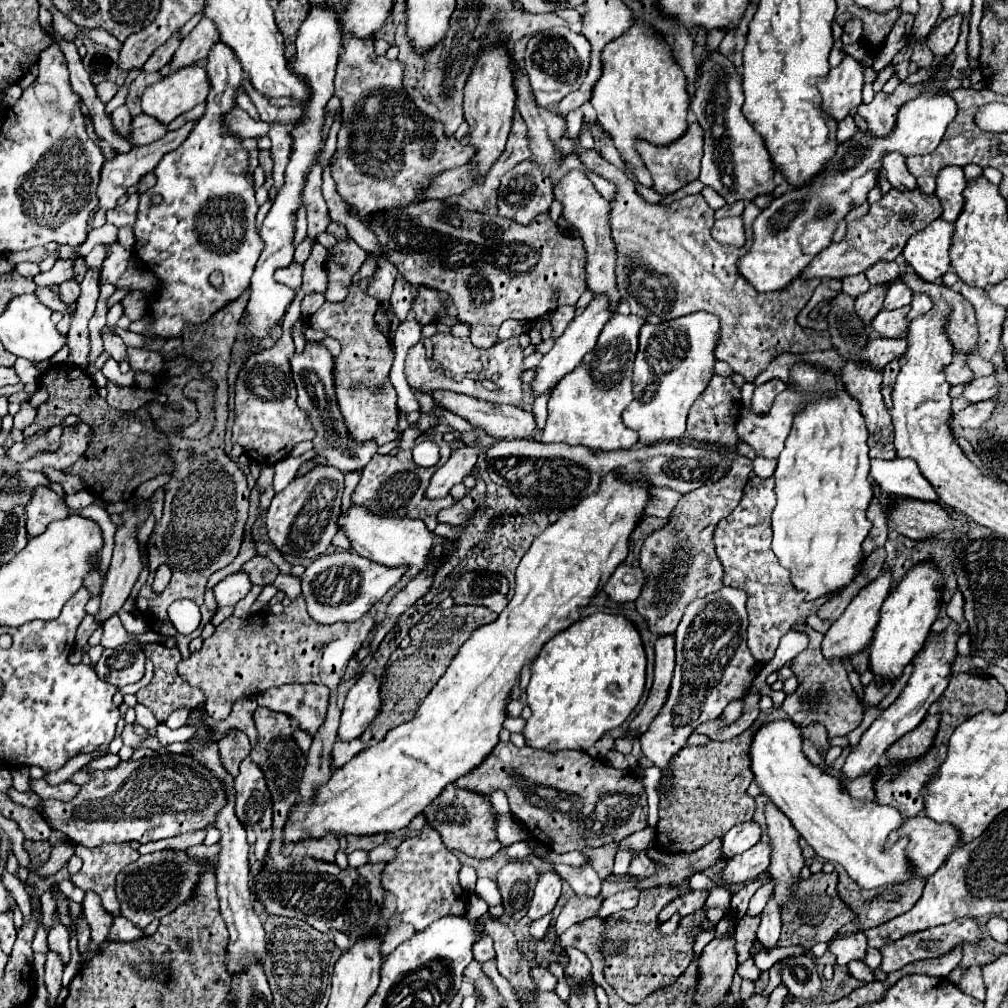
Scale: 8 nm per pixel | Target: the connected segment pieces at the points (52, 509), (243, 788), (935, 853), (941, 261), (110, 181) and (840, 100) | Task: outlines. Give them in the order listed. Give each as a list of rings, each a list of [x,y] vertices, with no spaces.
[[[36,486],[30,498],[30,504],[26,506],[26,530],[30,536],[42,534],[50,522],[66,518],[66,506],[58,498],[58,494],[52,488]]]
[[[248,758],[242,760],[234,790],[236,790],[236,816],[246,830],[256,832],[258,840],[254,844],[254,854],[256,854],[256,860],[262,862],[266,852],[268,852],[268,844],[272,840],[272,798],[270,798],[270,792],[266,788],[266,780],[262,776],[262,770],[258,766],[254,766],[252,760],[248,760]]]
[[[914,816],[904,820],[904,824],[888,836],[886,850],[890,850],[902,836],[908,838],[906,856],[910,868],[914,870],[914,876],[922,878],[934,874],[944,864],[960,838],[950,824],[938,824],[926,816]]]
[[[938,218],[924,230],[910,236],[902,256],[922,280],[934,282],[952,268],[948,256],[952,232],[954,224]]]
[[[186,122],[180,130],[168,132],[168,134],[166,134],[162,140],[158,140],[158,142],[132,148],[128,154],[118,154],[118,156],[106,160],[104,166],[102,166],[100,184],[98,184],[98,208],[102,208],[102,210],[114,208],[116,202],[118,202],[118,198],[124,194],[124,190],[128,190],[132,184],[136,184],[136,182],[140,180],[140,176],[144,176],[144,174],[148,174],[148,172],[154,172],[154,168],[158,166],[158,162],[162,160],[162,156],[168,154],[170,150],[178,148],[178,146],[186,140],[186,136],[190,134],[192,128],[194,128],[194,122]]]
[[[844,58],[836,68],[818,82],[822,94],[822,110],[834,118],[844,120],[862,102],[862,64],[854,58]]]

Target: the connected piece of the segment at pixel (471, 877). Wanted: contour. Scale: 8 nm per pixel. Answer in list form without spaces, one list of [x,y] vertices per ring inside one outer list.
[[[464,866],[464,868],[460,870],[460,884],[462,884],[462,888],[464,888],[466,892],[472,892],[474,886],[476,886],[476,870],[470,868],[470,866]]]

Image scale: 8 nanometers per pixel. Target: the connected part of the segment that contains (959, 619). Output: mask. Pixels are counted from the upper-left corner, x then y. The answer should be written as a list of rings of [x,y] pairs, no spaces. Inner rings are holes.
[[[957,590],[953,595],[951,601],[947,604],[946,613],[949,617],[953,617],[954,621],[961,624],[965,622],[964,610],[964,598],[962,593]]]

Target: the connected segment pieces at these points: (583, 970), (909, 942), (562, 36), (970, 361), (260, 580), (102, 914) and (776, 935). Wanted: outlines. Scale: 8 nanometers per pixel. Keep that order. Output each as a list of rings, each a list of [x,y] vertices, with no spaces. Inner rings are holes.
[[[568,946],[566,948],[566,954],[570,958],[568,966],[564,968],[564,974],[570,976],[570,984],[572,984],[572,990],[576,990],[582,982],[588,982],[590,978],[590,960],[588,956],[578,950],[576,946]]]
[[[958,918],[958,920],[950,922],[950,924],[942,924],[942,926],[934,926],[934,928],[928,928],[928,930],[914,932],[914,934],[906,934],[902,940],[886,942],[886,944],[880,948],[880,954],[882,954],[880,970],[888,974],[888,972],[894,972],[894,970],[906,966],[908,962],[942,956],[944,952],[950,952],[950,948],[954,948],[954,946],[960,944],[960,942],[978,942],[978,940],[984,938],[984,936],[986,936],[986,932],[980,928],[978,920],[974,920],[974,918]]]
[[[554,26],[546,32],[538,32],[528,42],[526,72],[530,78],[534,98],[544,108],[560,102],[566,94],[574,92],[582,84],[588,66],[590,66],[590,42],[586,42],[582,34],[576,34],[566,26]]]
[[[976,352],[964,354],[964,360],[966,360],[966,364],[970,366],[970,370],[974,372],[974,376],[988,376],[988,374],[992,374],[992,372],[994,372],[992,362],[982,360],[982,358],[980,358]]]
[[[254,556],[250,558],[244,566],[242,566],[244,572],[250,574],[250,580],[252,584],[272,584],[274,578],[280,574],[278,566],[268,558],[268,556]]]
[[[86,892],[82,906],[84,906],[86,922],[92,928],[92,944],[96,946],[96,944],[106,940],[106,936],[112,928],[112,916],[102,908],[100,896],[96,896],[96,892]]]
[[[770,898],[770,902],[766,904],[766,908],[762,912],[762,922],[758,928],[758,940],[762,942],[762,946],[766,950],[772,950],[778,946],[778,940],[780,940],[780,908],[778,908],[778,904],[774,904],[774,898]]]

